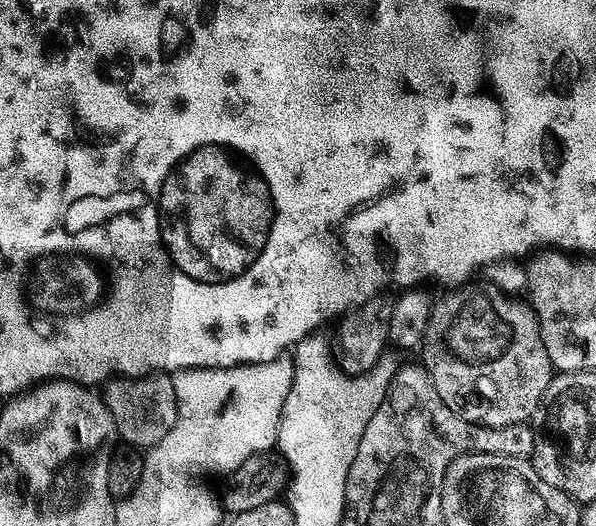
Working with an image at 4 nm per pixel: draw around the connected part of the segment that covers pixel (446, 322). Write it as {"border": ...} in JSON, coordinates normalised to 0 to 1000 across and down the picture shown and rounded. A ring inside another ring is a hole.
{"border":[[[789,534],[748,553],[753,555],[727,578],[723,610],[716,610],[716,633],[703,662],[705,688],[730,732],[730,747],[743,755],[750,778],[787,804],[809,812],[888,804],[903,787],[908,759],[931,711],[911,656],[908,612],[893,582],[879,567],[812,534]]]}

